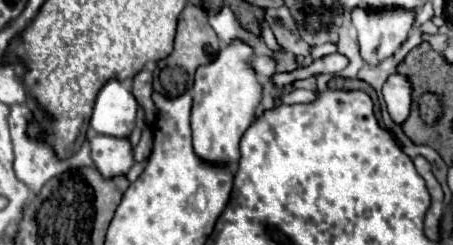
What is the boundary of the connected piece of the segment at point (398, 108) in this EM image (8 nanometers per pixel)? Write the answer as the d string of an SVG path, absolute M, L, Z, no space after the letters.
M391 74L383 84L387 112L395 124L403 124L411 110L411 82L401 74Z

